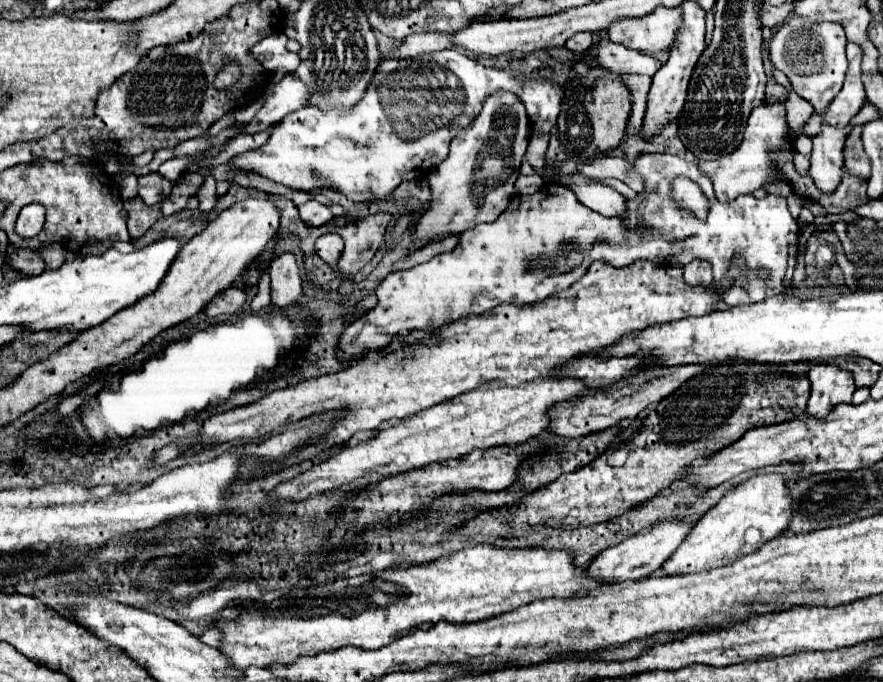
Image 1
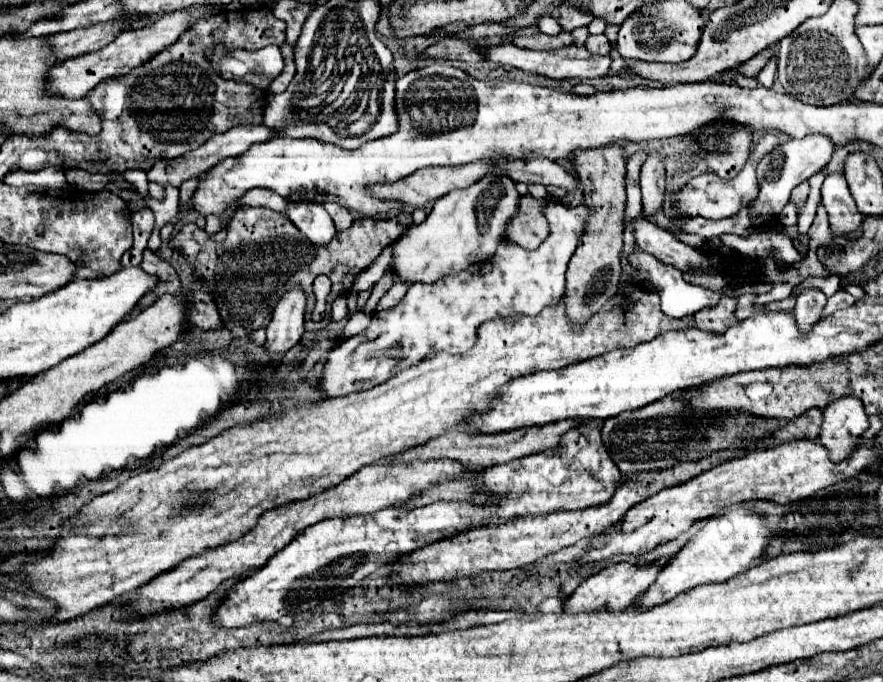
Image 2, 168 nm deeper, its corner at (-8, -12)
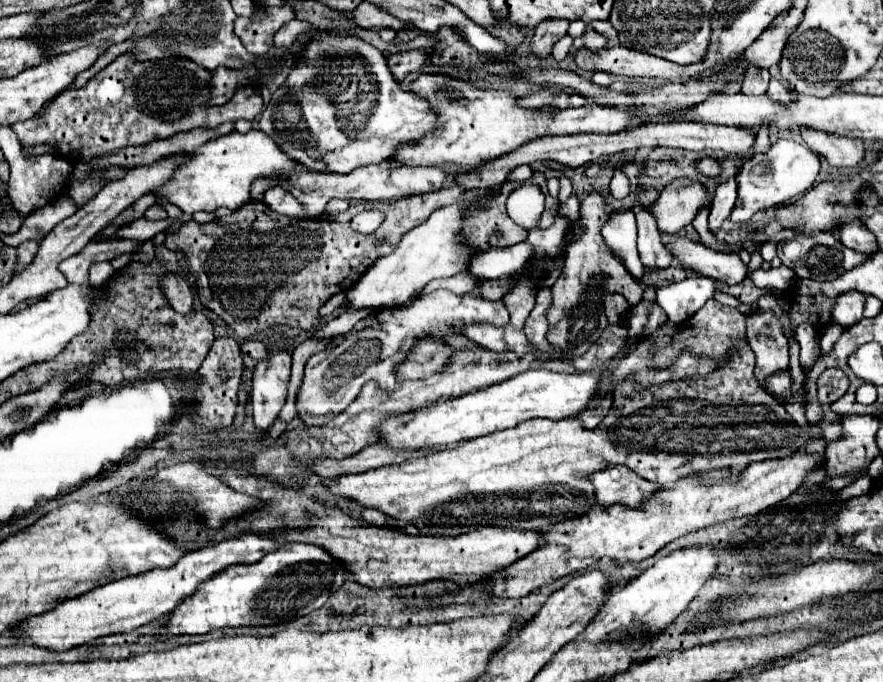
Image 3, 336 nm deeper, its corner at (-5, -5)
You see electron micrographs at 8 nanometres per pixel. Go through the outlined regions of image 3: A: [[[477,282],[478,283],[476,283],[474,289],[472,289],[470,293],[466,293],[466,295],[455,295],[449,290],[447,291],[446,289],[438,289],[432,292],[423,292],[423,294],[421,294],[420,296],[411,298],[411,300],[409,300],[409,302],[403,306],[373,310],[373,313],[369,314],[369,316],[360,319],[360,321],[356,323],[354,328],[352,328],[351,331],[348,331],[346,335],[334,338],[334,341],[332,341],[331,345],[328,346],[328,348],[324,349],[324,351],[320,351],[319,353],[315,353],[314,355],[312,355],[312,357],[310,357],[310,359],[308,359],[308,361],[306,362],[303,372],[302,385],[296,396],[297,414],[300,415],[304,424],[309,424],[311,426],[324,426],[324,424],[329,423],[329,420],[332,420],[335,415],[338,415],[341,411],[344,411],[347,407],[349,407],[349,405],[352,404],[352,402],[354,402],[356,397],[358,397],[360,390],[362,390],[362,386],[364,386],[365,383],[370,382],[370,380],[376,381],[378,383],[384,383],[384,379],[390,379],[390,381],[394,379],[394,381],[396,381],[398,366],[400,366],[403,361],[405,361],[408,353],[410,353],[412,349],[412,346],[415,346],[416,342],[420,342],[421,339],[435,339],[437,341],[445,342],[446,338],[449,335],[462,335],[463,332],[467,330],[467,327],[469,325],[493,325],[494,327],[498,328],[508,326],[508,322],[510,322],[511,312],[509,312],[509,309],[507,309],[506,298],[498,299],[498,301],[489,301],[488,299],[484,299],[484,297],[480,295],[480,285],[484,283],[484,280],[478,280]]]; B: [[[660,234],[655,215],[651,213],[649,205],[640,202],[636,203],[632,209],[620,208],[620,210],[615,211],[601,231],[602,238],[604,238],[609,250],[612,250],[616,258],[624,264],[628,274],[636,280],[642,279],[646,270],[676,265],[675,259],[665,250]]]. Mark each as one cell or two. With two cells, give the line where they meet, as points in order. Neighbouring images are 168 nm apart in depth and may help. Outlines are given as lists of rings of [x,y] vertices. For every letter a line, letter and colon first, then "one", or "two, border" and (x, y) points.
A: one
B: two, border (632, 209), (632, 215), (636, 223), (636, 249), (639, 259), (647, 269)

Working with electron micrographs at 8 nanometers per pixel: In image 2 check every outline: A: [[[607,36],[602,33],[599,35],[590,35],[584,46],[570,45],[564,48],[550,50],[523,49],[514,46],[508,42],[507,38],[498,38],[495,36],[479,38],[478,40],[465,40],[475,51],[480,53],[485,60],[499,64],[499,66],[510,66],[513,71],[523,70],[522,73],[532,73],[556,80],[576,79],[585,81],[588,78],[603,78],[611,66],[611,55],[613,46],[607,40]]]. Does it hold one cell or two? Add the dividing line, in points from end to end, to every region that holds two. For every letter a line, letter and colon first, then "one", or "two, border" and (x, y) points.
A: two, border (584, 47), (592, 53), (609, 55)

